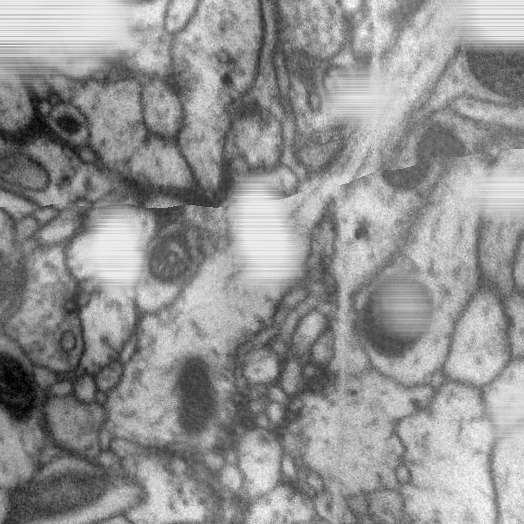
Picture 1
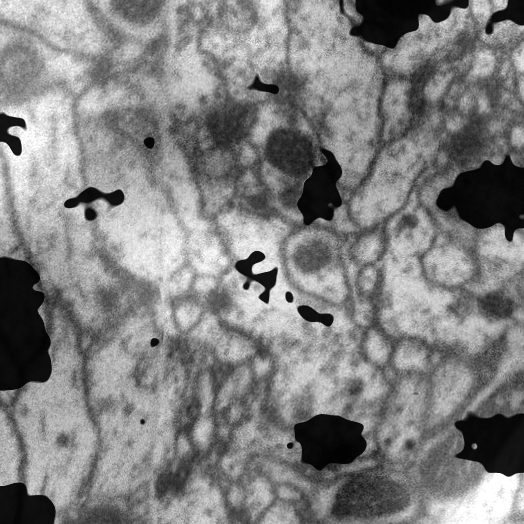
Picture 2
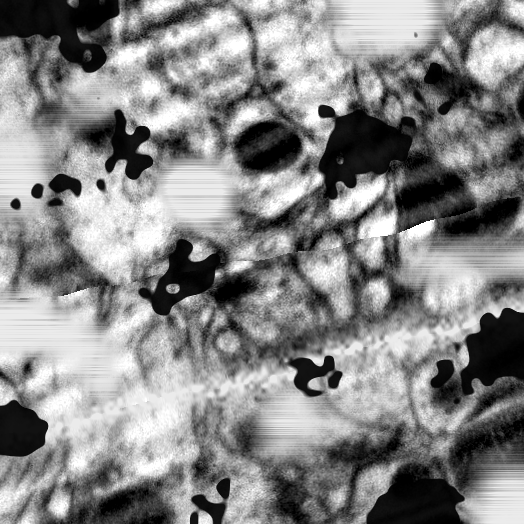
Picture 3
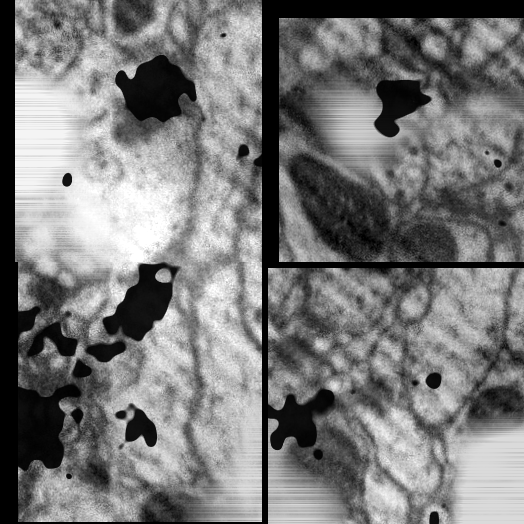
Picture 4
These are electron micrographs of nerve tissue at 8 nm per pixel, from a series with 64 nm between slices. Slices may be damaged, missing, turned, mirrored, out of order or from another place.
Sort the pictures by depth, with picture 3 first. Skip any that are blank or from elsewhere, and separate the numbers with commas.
3, 4, 2, 1

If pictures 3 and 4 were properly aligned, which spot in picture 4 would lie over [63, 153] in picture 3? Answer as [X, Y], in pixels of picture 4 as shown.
[182, 144]

